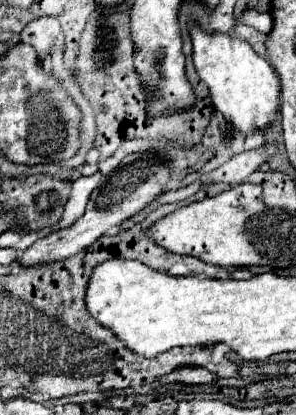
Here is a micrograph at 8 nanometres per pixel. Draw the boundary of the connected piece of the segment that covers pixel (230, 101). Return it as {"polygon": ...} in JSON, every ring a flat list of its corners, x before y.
{"polygon":[[188,21,188,31,190,31,190,39,192,39,192,59,194,59,194,67,200,75,200,79,208,85,210,97,214,107,228,119,234,123,234,127,242,133,242,135,250,135,254,129,266,129,274,119,276,119,276,109,280,107,280,79,274,71,274,67,260,57,254,47,246,41,240,39,236,35,230,33,222,33,222,31,214,31,208,33,204,31,196,21]]}

